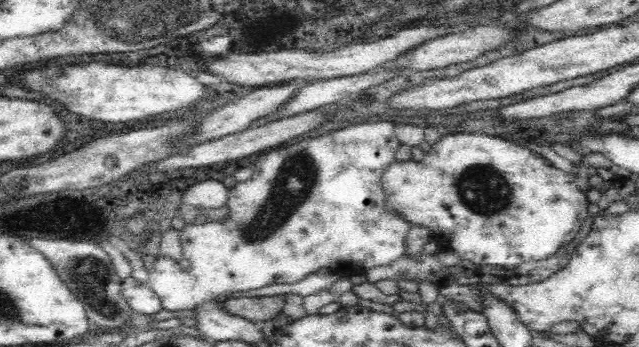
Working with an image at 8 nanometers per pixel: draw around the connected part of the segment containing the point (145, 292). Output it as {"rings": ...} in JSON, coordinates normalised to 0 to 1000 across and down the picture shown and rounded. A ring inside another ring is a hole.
{"rings":[[[207,795],[191,807],[189,844],[211,899],[243,905],[255,890],[252,862],[236,836],[232,816]]]}

